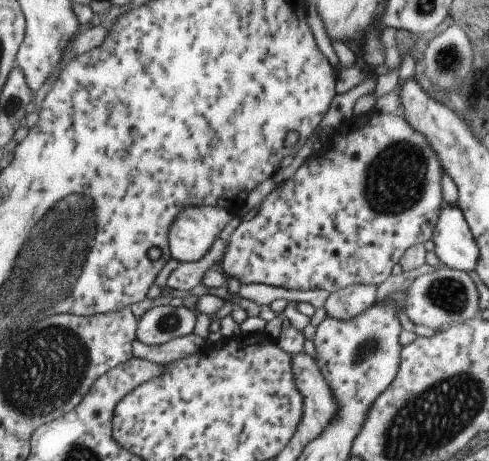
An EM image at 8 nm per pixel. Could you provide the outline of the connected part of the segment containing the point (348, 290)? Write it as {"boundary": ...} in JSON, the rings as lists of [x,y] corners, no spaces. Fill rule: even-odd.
{"boundary":[[[357,283],[332,292],[326,300],[326,314],[336,319],[350,319],[364,313],[375,301],[378,300],[376,286],[372,284]]]}

